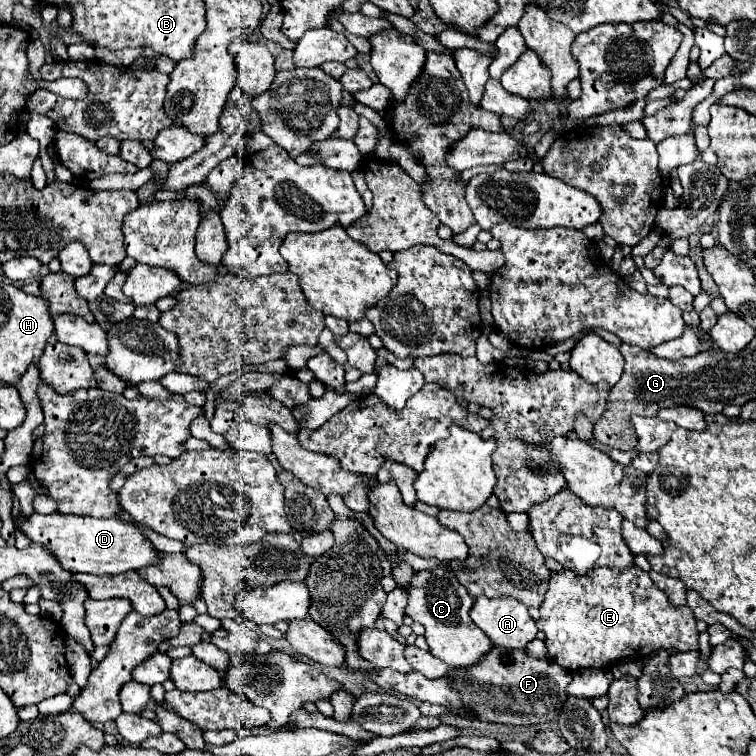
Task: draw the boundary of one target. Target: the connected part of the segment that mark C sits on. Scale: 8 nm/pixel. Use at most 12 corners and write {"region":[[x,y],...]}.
{"region":[[421,570],[405,612],[453,670],[493,648],[453,572]]}

